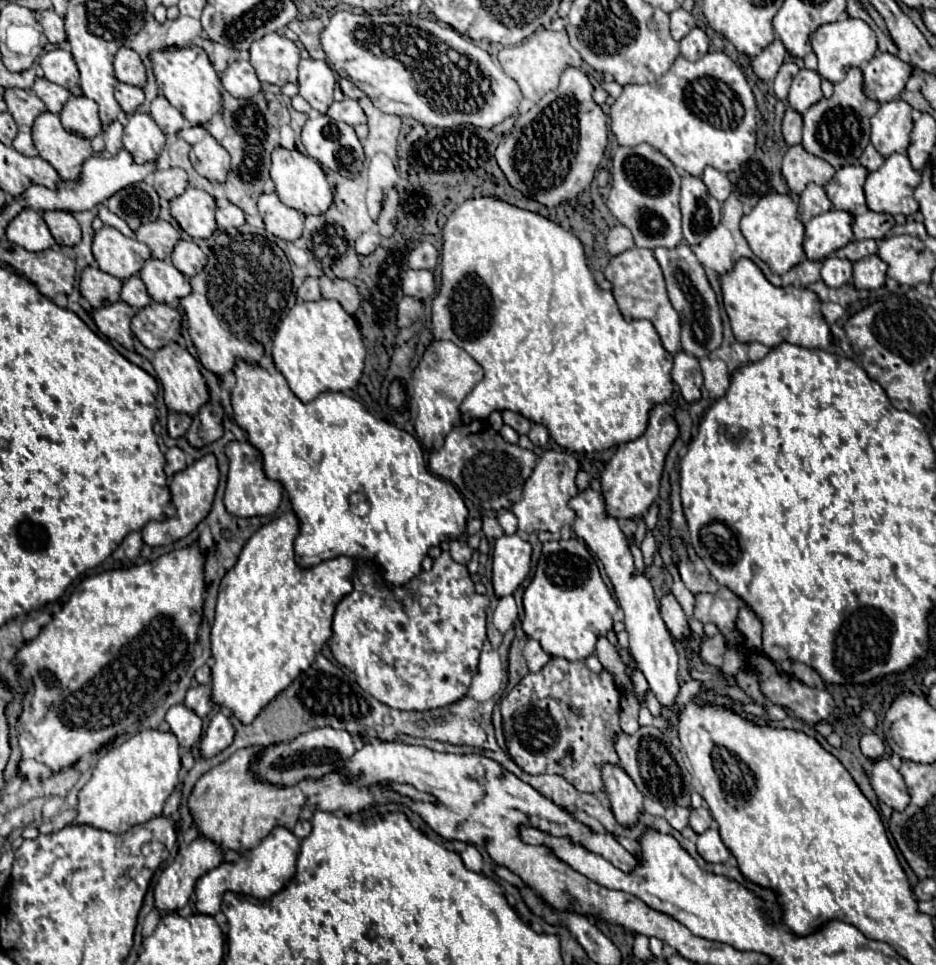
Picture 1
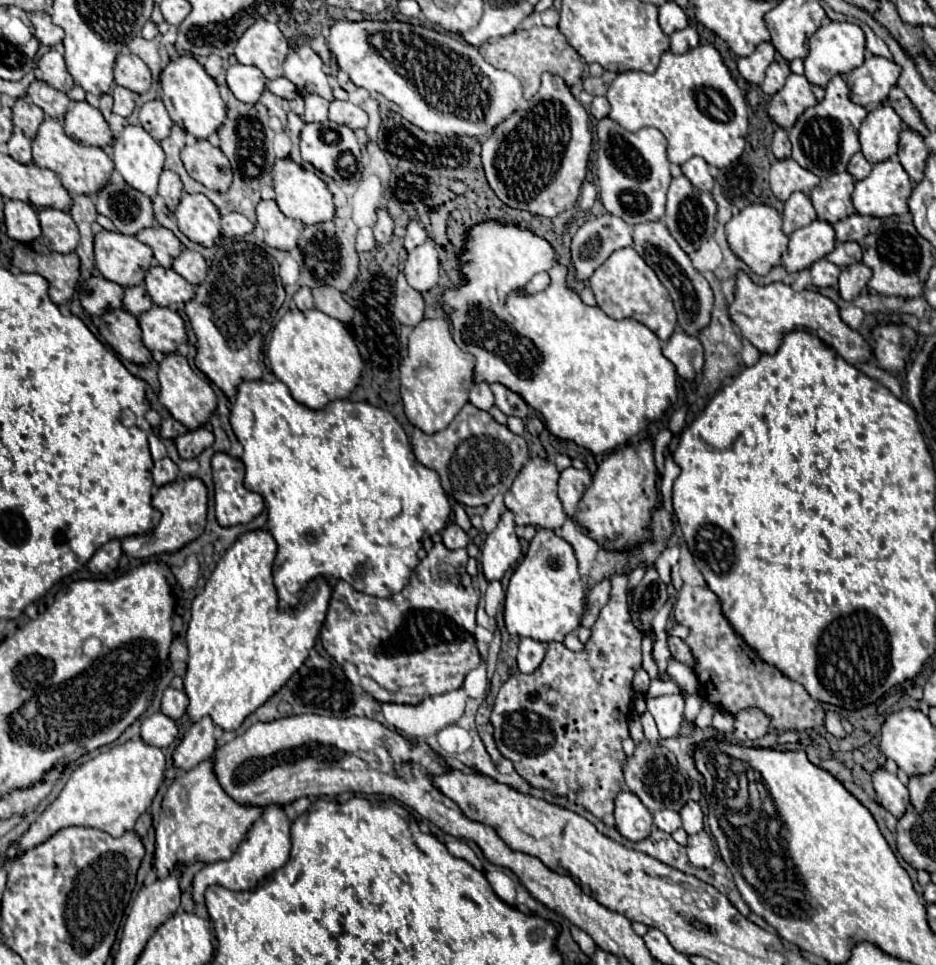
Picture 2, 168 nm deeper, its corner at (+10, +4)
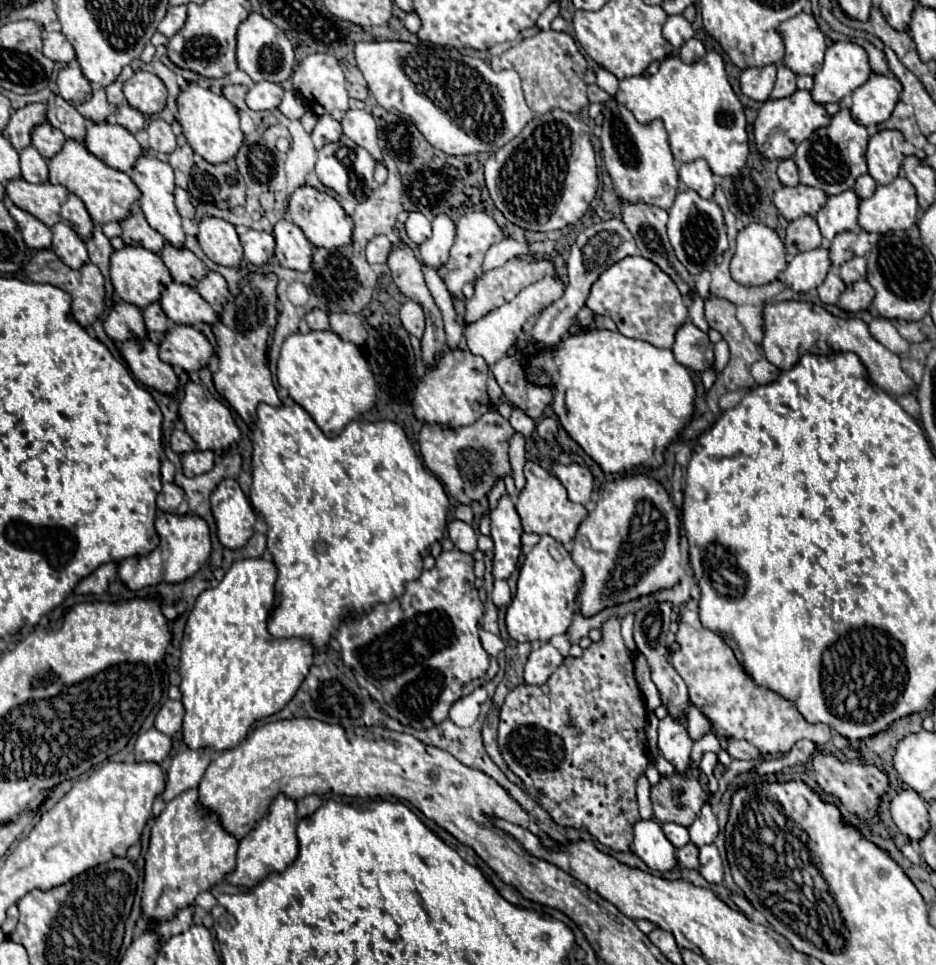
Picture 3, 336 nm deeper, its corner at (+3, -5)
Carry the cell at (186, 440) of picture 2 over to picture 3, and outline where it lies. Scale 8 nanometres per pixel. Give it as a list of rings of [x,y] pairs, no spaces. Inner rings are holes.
[[[195,450],[195,452],[187,452],[181,456],[183,460],[183,474],[185,476],[197,476],[197,474],[203,474],[207,470],[213,468],[213,462],[215,462],[215,454],[211,450]]]

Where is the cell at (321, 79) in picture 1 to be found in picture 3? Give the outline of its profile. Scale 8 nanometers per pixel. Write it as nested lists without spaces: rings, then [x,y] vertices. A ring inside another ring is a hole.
[[[329,114],[319,116],[319,120],[317,120],[317,124],[315,124],[313,132],[311,132],[311,138],[313,138],[313,142],[315,142],[317,148],[321,148],[327,142],[335,142],[341,136],[343,136],[341,124],[335,118],[331,118]]]

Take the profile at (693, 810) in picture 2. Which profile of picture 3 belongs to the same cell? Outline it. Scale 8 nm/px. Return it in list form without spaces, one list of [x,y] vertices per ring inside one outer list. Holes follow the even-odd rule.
[[[709,804],[701,808],[695,822],[689,826],[689,834],[691,834],[691,842],[699,848],[713,842],[713,838],[717,836],[717,818]]]

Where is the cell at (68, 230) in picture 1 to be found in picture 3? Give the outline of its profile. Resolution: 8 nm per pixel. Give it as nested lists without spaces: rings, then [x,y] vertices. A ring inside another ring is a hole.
[[[55,224],[51,228],[51,232],[53,232],[53,246],[51,246],[51,250],[61,258],[63,264],[67,264],[73,270],[79,270],[89,260],[85,242],[67,224]]]

